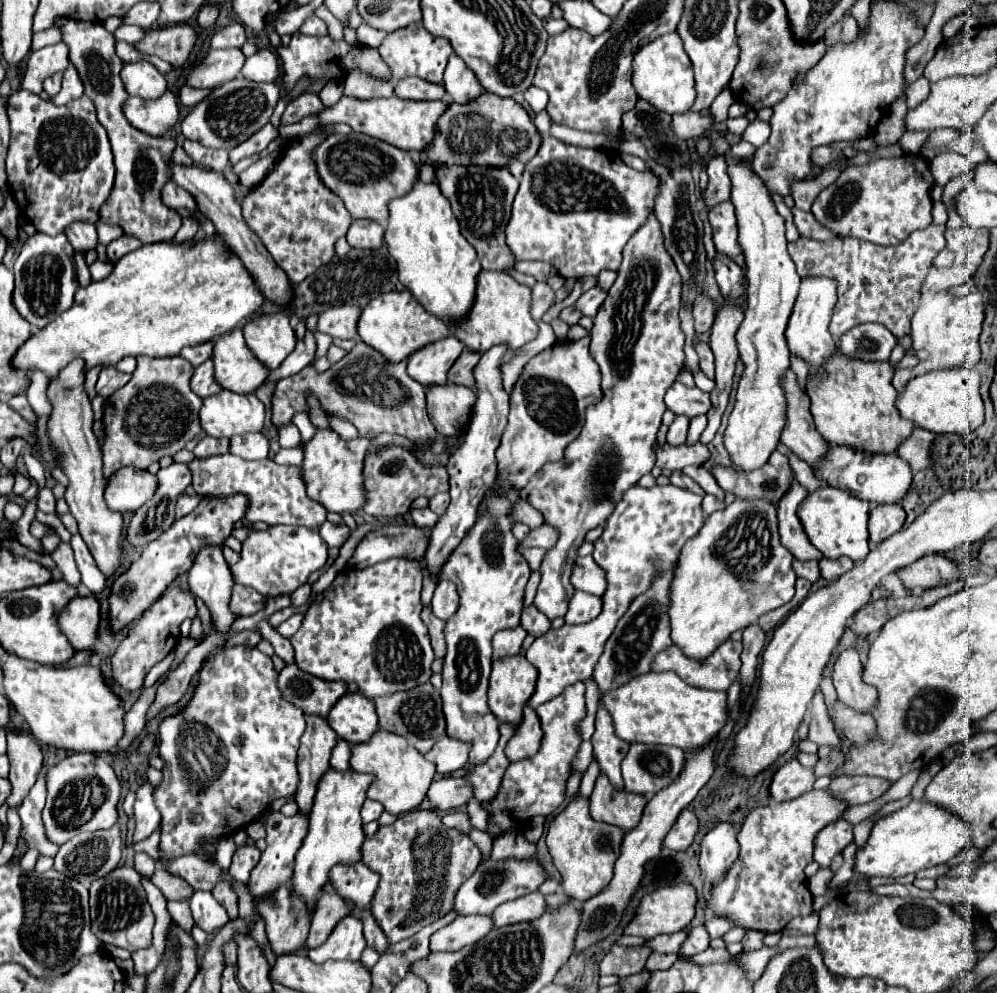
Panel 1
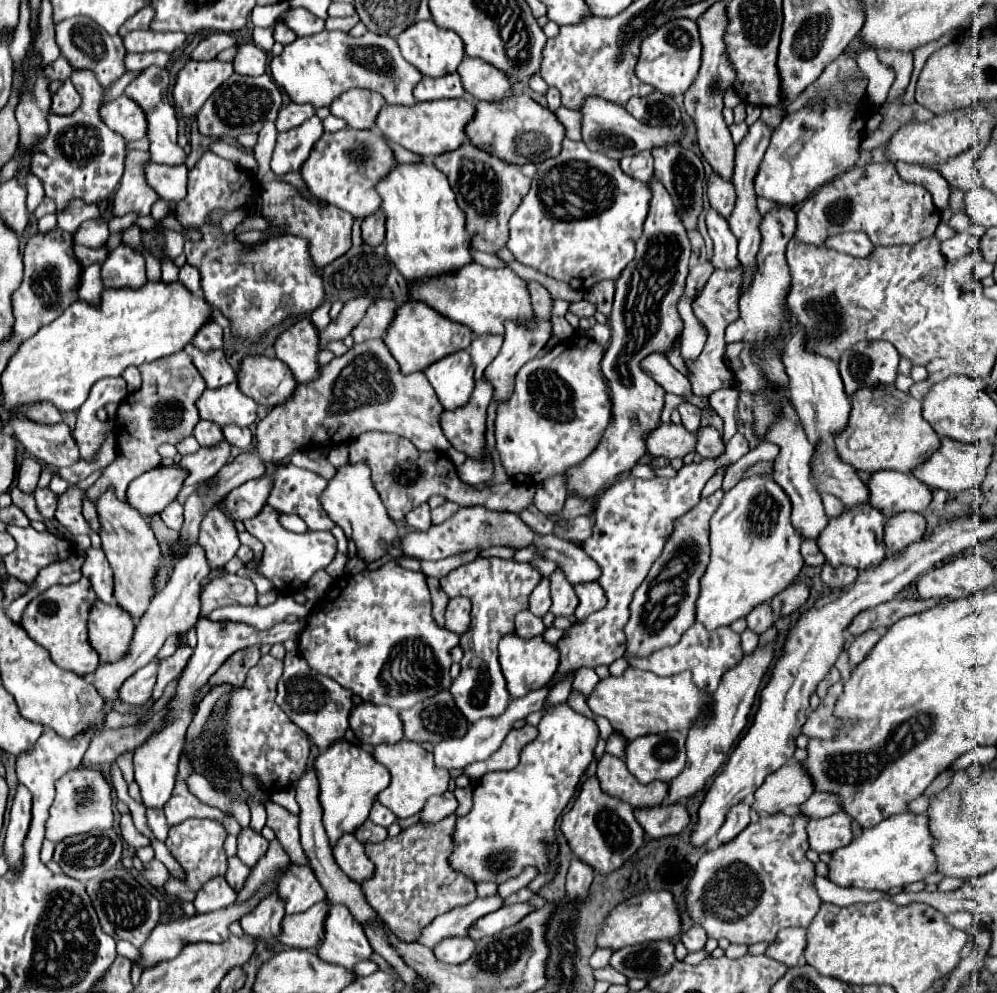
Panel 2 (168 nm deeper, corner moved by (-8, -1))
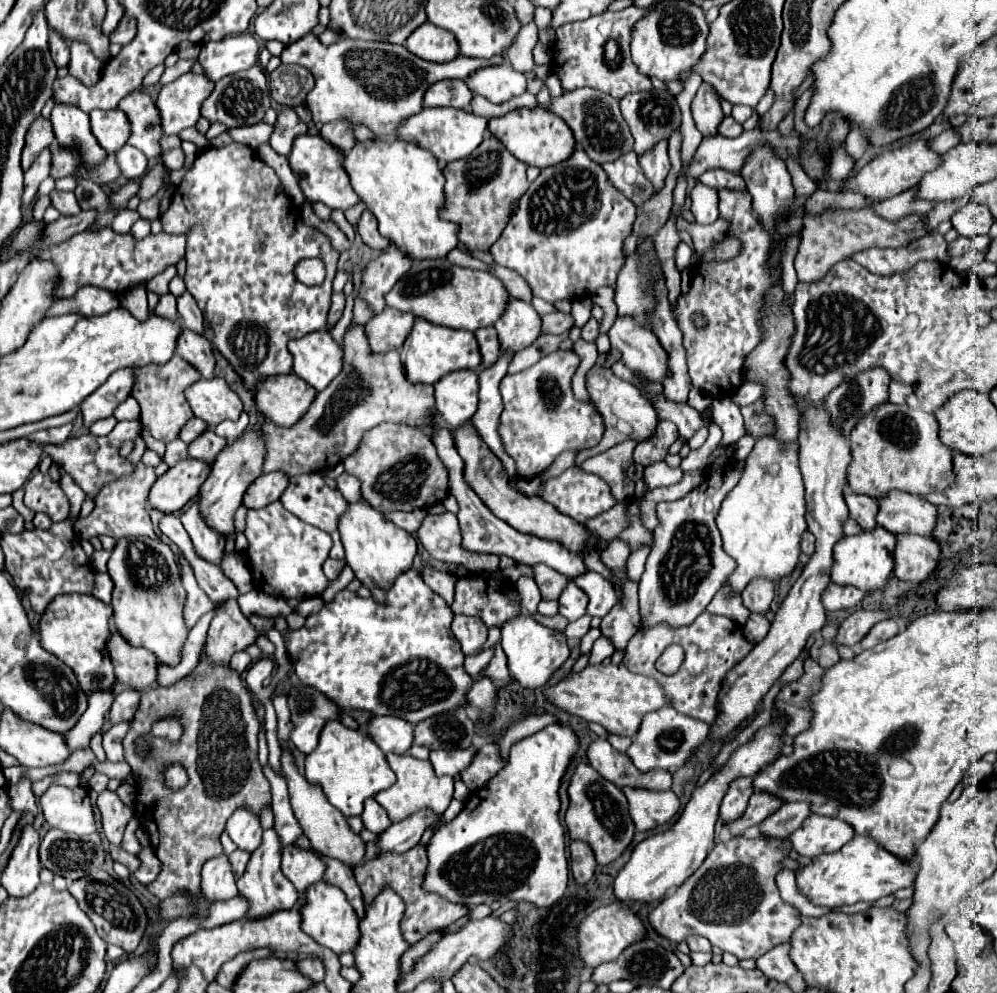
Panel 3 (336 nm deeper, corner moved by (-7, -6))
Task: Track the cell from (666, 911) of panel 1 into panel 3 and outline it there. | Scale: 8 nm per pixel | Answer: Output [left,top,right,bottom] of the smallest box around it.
[578,904,644,968]

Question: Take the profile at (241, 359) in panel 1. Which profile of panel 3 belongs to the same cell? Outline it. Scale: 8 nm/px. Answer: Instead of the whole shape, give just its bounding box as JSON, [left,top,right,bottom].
[256,374,316,426]

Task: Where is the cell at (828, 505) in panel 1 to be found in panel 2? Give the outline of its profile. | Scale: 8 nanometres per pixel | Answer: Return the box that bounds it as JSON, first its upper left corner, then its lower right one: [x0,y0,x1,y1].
[819,503,885,571]

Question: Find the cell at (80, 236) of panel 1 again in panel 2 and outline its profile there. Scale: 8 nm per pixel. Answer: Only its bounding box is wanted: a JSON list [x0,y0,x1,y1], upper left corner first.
[57,201,99,233]

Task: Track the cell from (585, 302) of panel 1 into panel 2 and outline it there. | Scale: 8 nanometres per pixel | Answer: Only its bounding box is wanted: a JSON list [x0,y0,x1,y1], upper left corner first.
[569,299,595,317]

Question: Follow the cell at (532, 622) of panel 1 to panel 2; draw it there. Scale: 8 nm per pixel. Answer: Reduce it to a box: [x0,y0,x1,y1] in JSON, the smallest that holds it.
[529,577,551,617]

